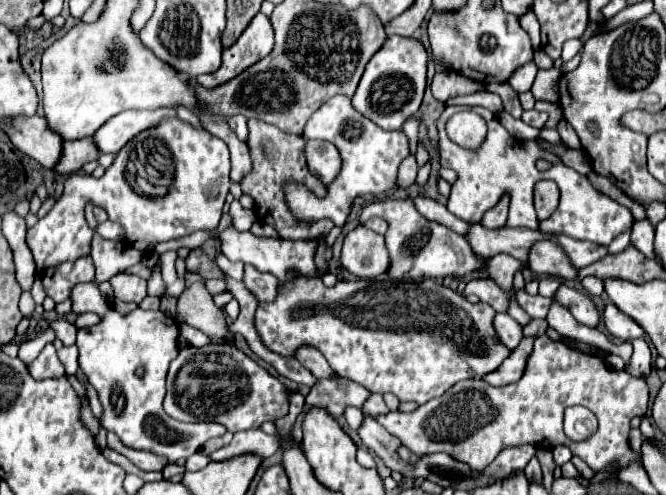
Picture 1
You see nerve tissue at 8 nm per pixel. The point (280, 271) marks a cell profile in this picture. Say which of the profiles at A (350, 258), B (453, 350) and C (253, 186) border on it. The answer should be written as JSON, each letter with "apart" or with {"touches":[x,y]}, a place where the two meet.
{"A":"apart","B":{"touches":[296,276]},"C":{"touches":[298,240]}}

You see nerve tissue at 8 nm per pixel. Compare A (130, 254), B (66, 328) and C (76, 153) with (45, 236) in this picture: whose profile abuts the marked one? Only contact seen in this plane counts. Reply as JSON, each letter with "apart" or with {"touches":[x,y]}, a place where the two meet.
{"A":{"touches":[91,243]},"B":"apart","C":{"touches":[73,173]}}

